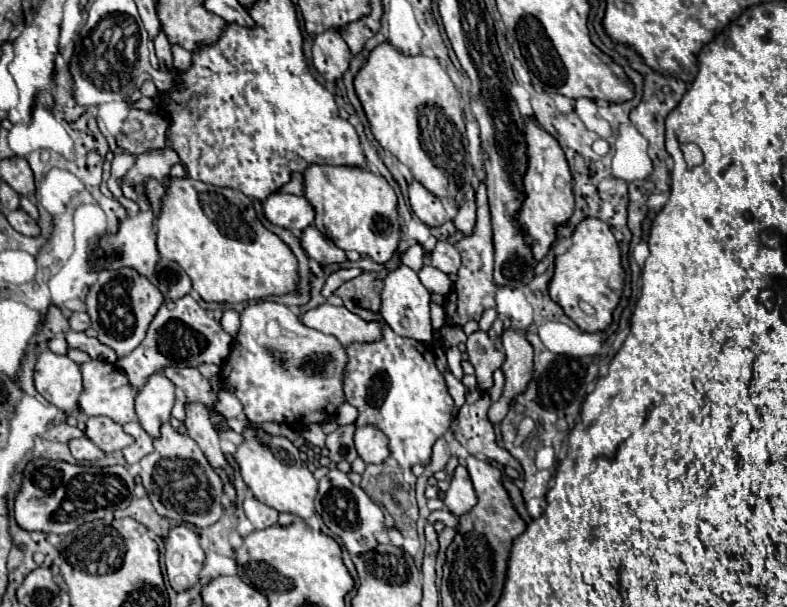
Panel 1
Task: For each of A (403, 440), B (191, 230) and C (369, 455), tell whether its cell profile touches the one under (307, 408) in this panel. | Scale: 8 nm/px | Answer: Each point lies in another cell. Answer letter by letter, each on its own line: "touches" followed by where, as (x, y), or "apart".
A: touches (344, 374)
B: touches (258, 299)
C: apart

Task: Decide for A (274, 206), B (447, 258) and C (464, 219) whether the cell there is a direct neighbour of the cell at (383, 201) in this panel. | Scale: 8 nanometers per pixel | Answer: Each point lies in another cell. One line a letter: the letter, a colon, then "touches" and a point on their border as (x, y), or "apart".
A: touches (312, 206)
B: apart
C: apart

